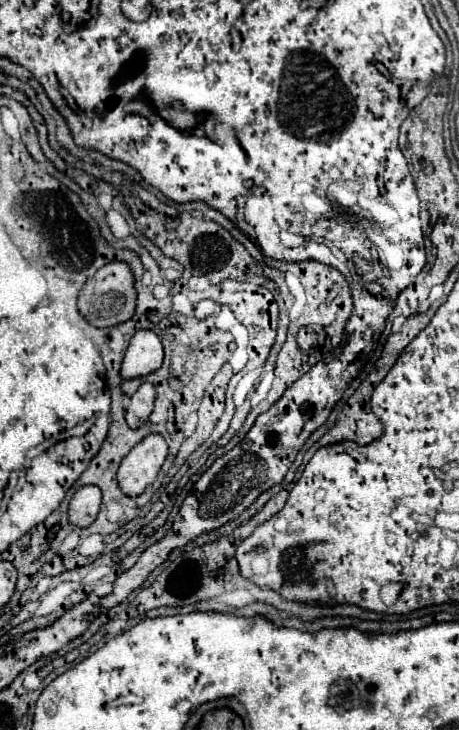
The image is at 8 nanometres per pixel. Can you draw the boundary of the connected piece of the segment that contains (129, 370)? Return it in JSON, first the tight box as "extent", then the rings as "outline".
{"extent":[120,331,164,379],"outline":[[[136,331],[126,349],[120,375],[124,379],[144,377],[160,369],[162,359],[164,359],[164,349],[158,335],[152,331]]]}

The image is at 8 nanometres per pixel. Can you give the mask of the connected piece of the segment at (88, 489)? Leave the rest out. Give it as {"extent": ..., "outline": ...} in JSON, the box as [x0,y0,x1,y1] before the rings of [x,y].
{"extent":[68,485,102,529],"outline":[[[96,485],[80,487],[70,499],[70,509],[68,509],[70,523],[78,529],[92,525],[100,511],[100,503],[102,503],[102,491]]]}

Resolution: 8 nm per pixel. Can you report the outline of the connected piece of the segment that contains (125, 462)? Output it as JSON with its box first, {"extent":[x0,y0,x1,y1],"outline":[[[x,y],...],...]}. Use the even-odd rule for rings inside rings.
{"extent":[118,435,168,497],"outline":[[[148,435],[144,437],[120,463],[118,469],[118,483],[120,489],[130,495],[138,497],[144,489],[158,477],[164,461],[168,455],[168,445],[162,435]]]}

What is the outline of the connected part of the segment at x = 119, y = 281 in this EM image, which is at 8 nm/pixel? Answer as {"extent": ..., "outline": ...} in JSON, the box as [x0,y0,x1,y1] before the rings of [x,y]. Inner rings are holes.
{"extent":[78,261,136,327],"outline":[[[112,261],[104,267],[100,267],[82,287],[78,295],[78,311],[84,315],[84,319],[94,327],[114,327],[118,323],[128,321],[134,315],[136,307],[136,291],[134,291],[134,275],[126,263]]]}

